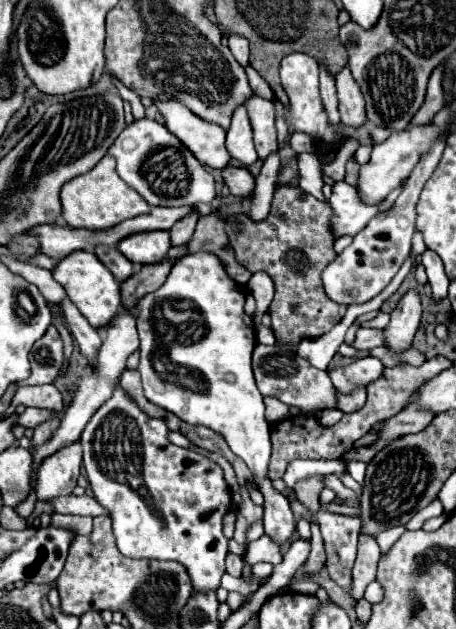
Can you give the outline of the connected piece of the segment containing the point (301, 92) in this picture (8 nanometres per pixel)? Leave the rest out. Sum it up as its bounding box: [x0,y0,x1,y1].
[281,54,373,156]

